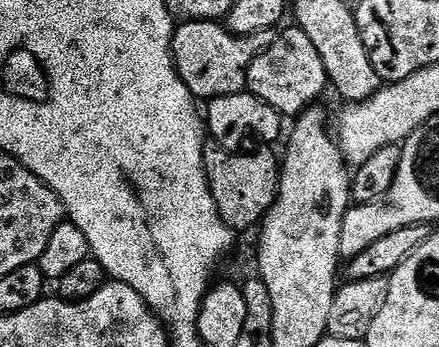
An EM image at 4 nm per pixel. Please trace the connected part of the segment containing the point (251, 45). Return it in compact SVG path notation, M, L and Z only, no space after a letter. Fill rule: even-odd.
M186 20L179 23L174 29L174 41L170 47L171 54L174 55L174 65L188 90L202 102L209 102L237 92L246 91L246 71L252 62L267 46L274 41L273 31L252 34L251 36L233 36L229 30L221 23L212 20Z

